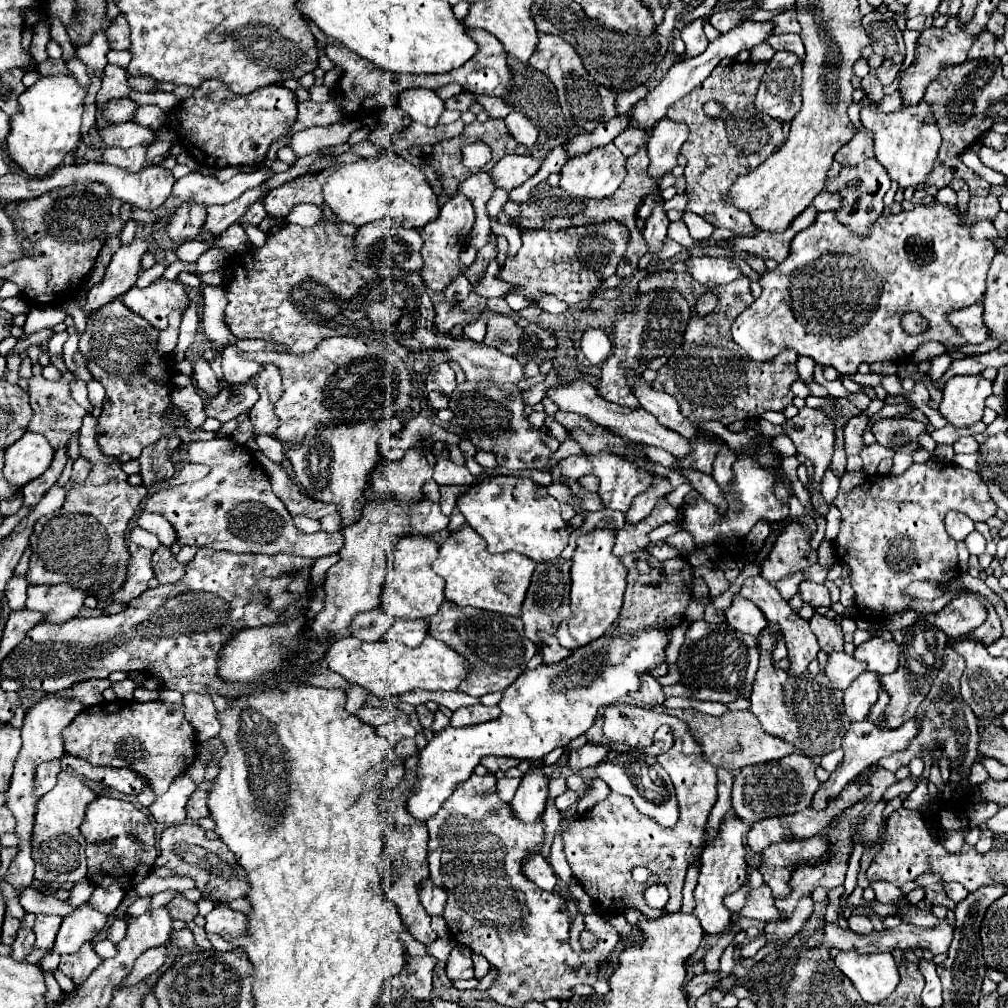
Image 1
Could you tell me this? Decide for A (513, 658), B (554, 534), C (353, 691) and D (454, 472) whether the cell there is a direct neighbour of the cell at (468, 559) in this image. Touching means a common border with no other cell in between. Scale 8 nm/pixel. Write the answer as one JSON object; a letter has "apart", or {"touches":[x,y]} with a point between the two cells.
{"A":{"touches":[482,609]},"B":{"touches":[499,552]},"C":"apart","D":"apart"}

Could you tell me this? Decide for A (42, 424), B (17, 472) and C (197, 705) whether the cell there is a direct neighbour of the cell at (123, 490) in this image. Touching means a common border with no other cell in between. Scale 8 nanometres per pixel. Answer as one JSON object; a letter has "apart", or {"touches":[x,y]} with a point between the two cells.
{"A":{"touches":[80,426]},"B":"apart","C":"apart"}

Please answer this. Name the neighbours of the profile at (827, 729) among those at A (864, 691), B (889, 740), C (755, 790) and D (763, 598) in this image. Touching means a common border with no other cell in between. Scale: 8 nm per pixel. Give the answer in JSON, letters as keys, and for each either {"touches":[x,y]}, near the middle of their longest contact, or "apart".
{"A":{"touches":[842,708]},"B":{"touches":[844,734]},"C":{"touches":[805,756]},"D":{"touches":[794,674]}}

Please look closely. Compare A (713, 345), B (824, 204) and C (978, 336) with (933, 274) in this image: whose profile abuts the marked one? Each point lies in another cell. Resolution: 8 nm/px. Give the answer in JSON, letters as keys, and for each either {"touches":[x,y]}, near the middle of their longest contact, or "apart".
{"A":{"touches":[770,358]},"B":{"touches":[826,210]},"C":{"touches":[953,326]}}

